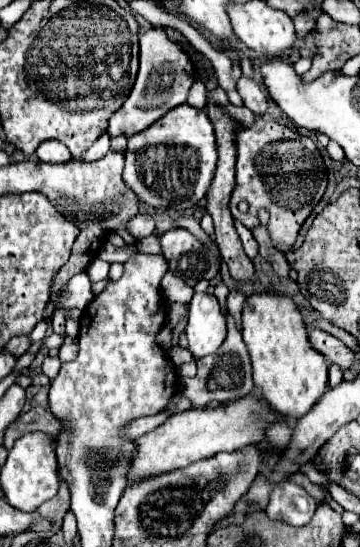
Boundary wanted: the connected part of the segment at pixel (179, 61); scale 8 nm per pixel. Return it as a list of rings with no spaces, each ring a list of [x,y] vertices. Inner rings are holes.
[[[153,27],[145,31],[139,37],[139,45],[141,45],[141,65],[139,65],[137,81],[127,101],[123,103],[123,107],[115,111],[113,117],[109,119],[107,133],[111,139],[121,137],[121,135],[131,137],[147,129],[157,119],[161,119],[169,109],[185,103],[189,89],[195,81],[195,65],[191,63],[189,55],[175,41],[171,41],[163,29]],[[145,109],[153,109],[153,111],[145,111]]]

